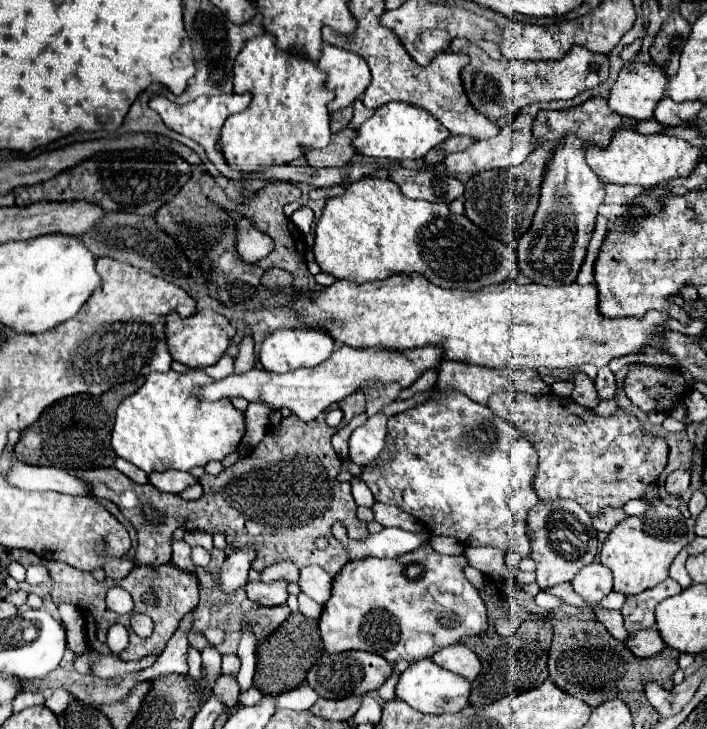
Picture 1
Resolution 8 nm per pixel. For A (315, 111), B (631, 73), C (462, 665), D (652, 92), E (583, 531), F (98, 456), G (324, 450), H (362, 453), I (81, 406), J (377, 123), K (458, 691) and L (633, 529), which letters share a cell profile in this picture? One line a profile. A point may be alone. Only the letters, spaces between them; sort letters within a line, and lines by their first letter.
A
B D
C
E
F I
G
H
J
K
L

